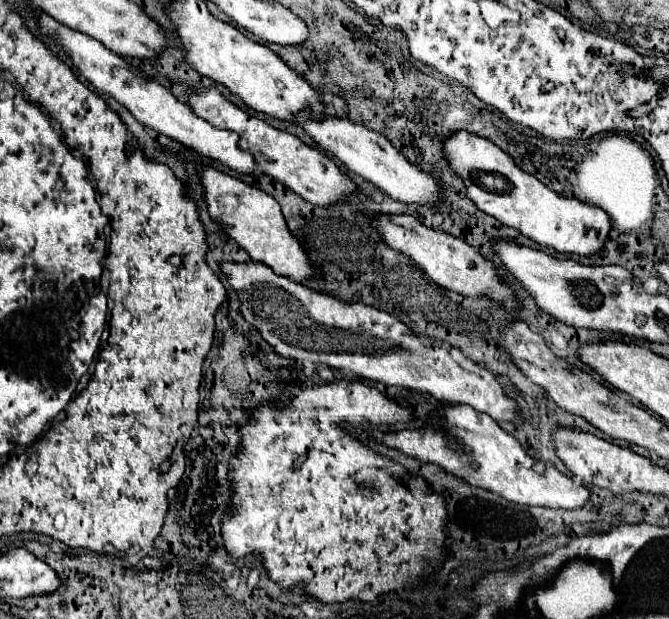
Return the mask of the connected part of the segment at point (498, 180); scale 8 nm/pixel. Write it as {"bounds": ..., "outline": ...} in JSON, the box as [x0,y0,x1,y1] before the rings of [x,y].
{"bounds":[444,130,612,258],"outline":[[[458,130],[444,142],[444,156],[450,164],[450,170],[462,176],[468,188],[468,198],[472,198],[478,210],[494,216],[506,226],[516,228],[536,244],[554,248],[560,254],[596,258],[602,252],[612,228],[610,216],[598,206],[556,194],[536,176],[518,168],[514,160],[494,142],[472,132]]]}

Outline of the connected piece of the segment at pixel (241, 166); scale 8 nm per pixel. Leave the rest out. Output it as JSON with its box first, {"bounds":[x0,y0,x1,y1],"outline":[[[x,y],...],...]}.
{"bounds":[40,14,258,174],"outline":[[[40,14],[40,28],[44,32],[52,34],[56,38],[56,42],[64,46],[64,50],[70,54],[72,62],[78,66],[82,76],[86,76],[96,86],[96,90],[106,92],[112,98],[116,98],[120,104],[124,104],[136,116],[138,122],[158,130],[160,134],[168,136],[180,144],[184,144],[186,148],[194,150],[196,154],[210,158],[210,160],[216,160],[216,162],[220,162],[220,164],[224,164],[240,174],[254,174],[256,172],[258,164],[248,150],[242,150],[238,146],[240,136],[236,132],[212,126],[210,122],[206,122],[204,118],[194,114],[194,110],[188,104],[176,100],[168,88],[158,84],[148,74],[138,72],[122,56],[110,52],[104,44],[100,44],[98,40],[92,40],[88,34],[66,28],[60,22],[56,22],[54,18],[50,18],[48,14]]]}

